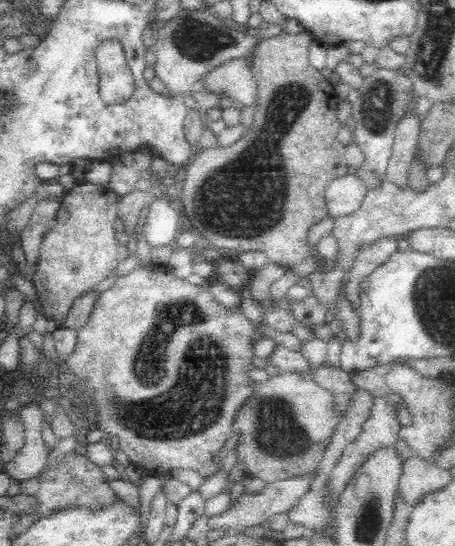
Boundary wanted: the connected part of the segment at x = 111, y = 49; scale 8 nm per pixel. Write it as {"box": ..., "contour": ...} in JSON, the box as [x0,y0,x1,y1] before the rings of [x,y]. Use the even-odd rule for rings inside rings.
{"box":[94,36,136,105],"contour":[[[118,36],[102,41],[94,50],[97,93],[106,105],[122,105],[133,95],[136,79],[128,65],[126,46]]]}

